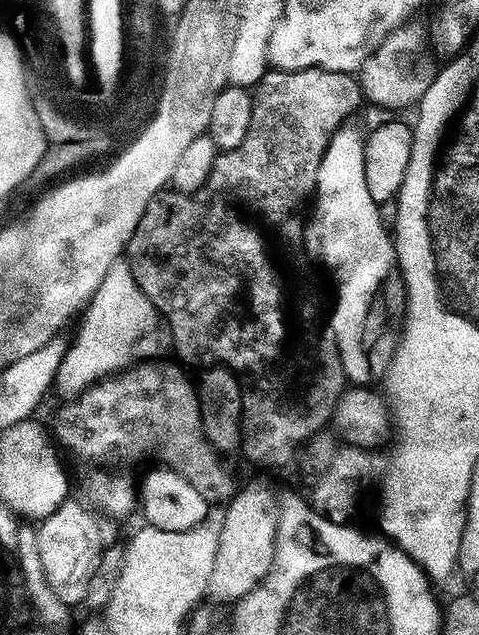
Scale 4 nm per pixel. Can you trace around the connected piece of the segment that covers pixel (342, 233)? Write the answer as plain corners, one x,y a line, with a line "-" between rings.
354,124
343,125
328,144
313,206
314,215
309,215
304,226
304,250
311,259
326,262
334,273
334,307
330,318
328,314
328,330
338,346
347,379
353,385
369,387
377,378
385,379
398,348
406,313
406,285
398,271
391,231
382,223
379,203
368,196
368,184
364,184
364,134

